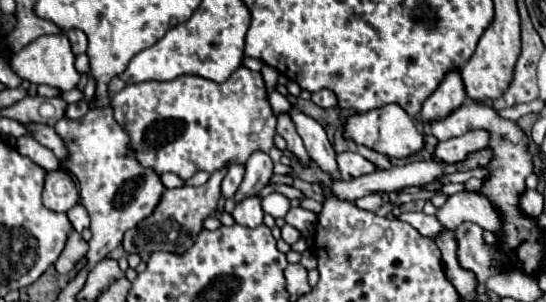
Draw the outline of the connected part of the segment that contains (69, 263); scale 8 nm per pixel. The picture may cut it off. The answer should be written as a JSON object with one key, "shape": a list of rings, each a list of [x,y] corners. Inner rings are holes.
{"shape":[[[72,230],[70,236],[68,236],[68,242],[66,242],[66,248],[64,252],[60,254],[60,258],[54,262],[54,268],[60,272],[60,274],[66,274],[70,270],[74,270],[74,266],[86,258],[86,252],[88,252],[88,242],[76,232]]]}

